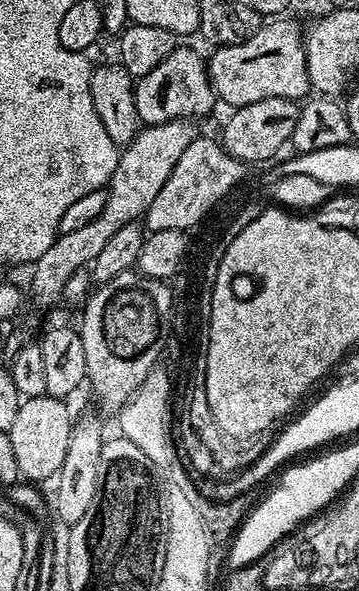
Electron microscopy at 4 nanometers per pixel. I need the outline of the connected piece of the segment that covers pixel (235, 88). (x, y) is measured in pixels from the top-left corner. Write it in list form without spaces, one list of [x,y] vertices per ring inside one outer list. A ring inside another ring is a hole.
[[[275,16],[264,21],[259,31],[249,40],[232,46],[212,49],[206,59],[207,75],[220,103],[228,102],[231,108],[254,104],[269,97],[303,100],[312,89],[306,66],[304,27],[299,27],[288,16]]]

